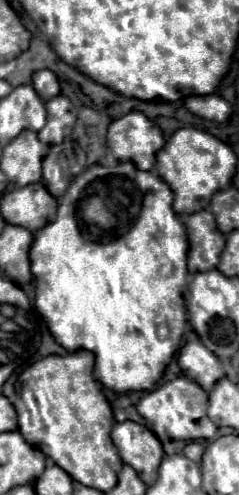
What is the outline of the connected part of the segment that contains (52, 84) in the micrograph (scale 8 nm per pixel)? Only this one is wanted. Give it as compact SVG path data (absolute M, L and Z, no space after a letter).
M44 69L44 71L36 71L32 75L32 87L36 89L36 93L40 95L40 99L48 101L52 97L56 97L60 93L60 85L58 85L58 79L52 71Z

